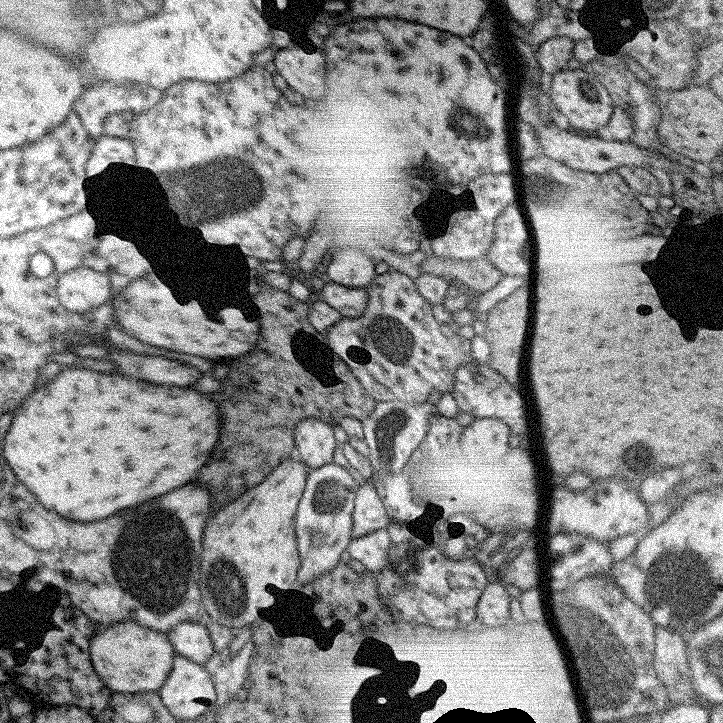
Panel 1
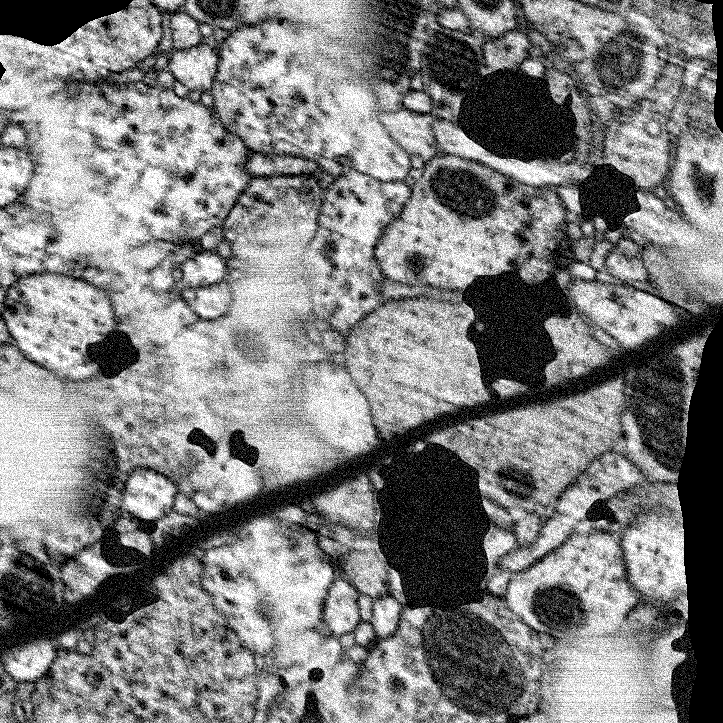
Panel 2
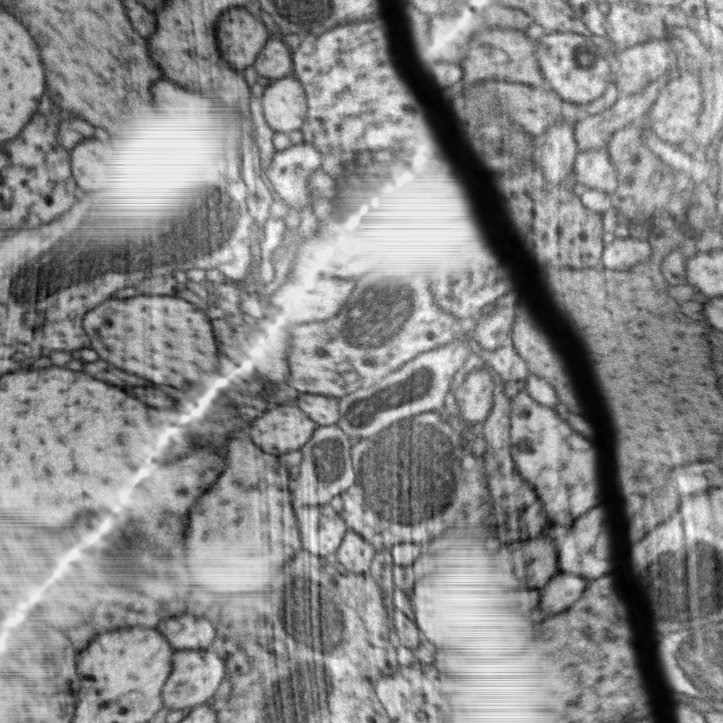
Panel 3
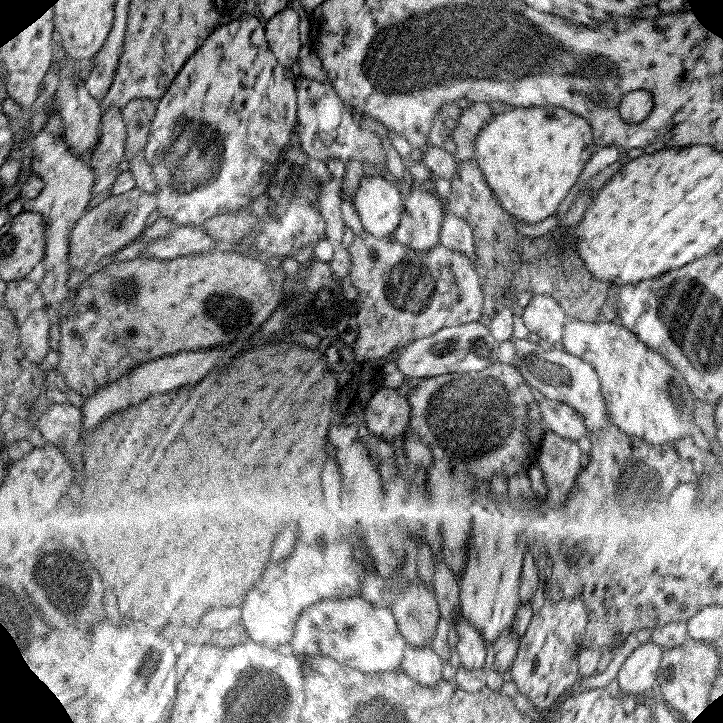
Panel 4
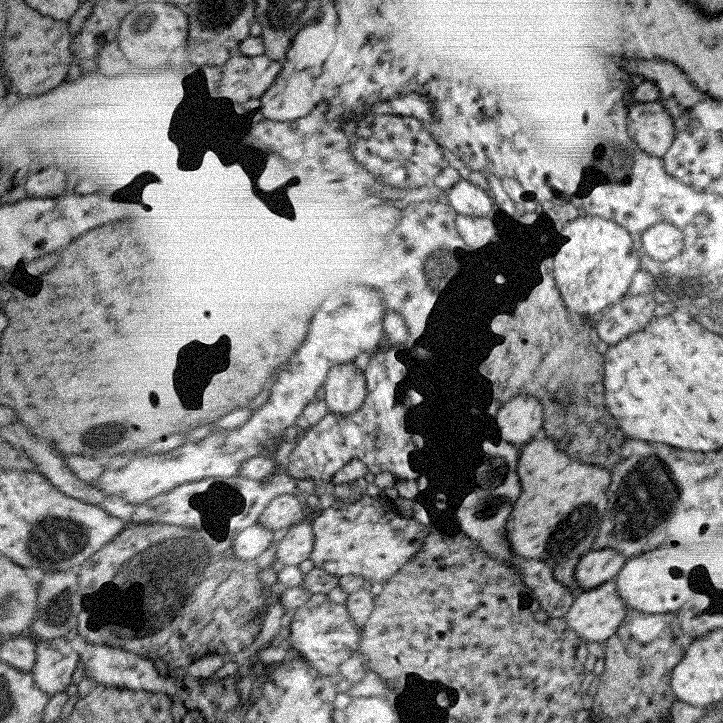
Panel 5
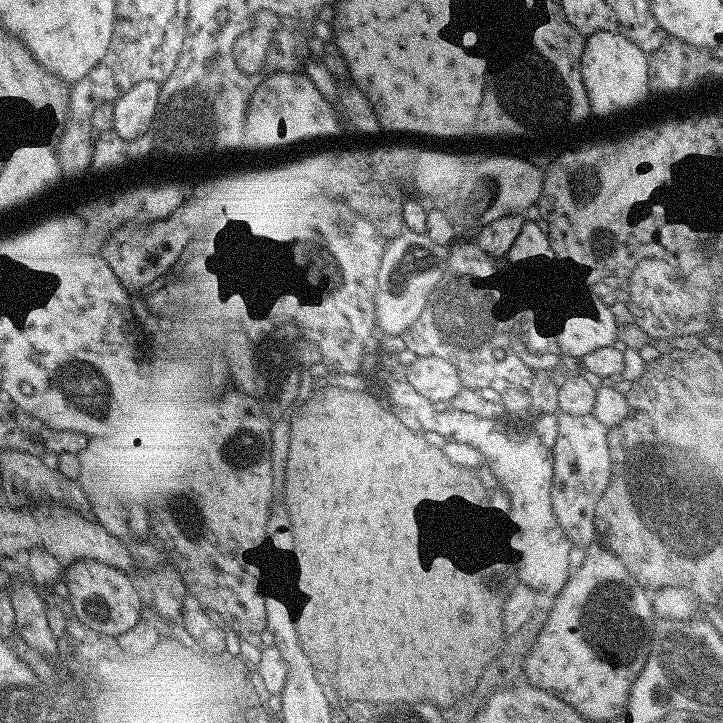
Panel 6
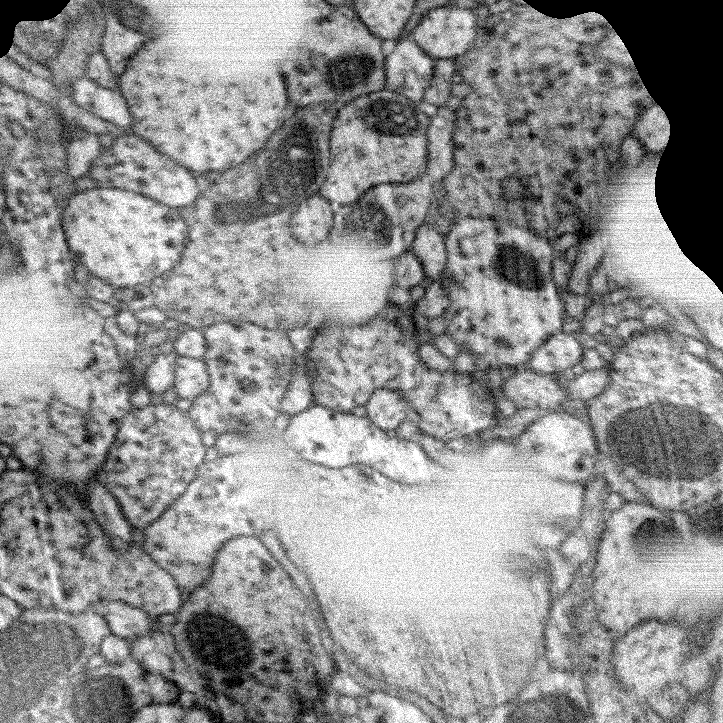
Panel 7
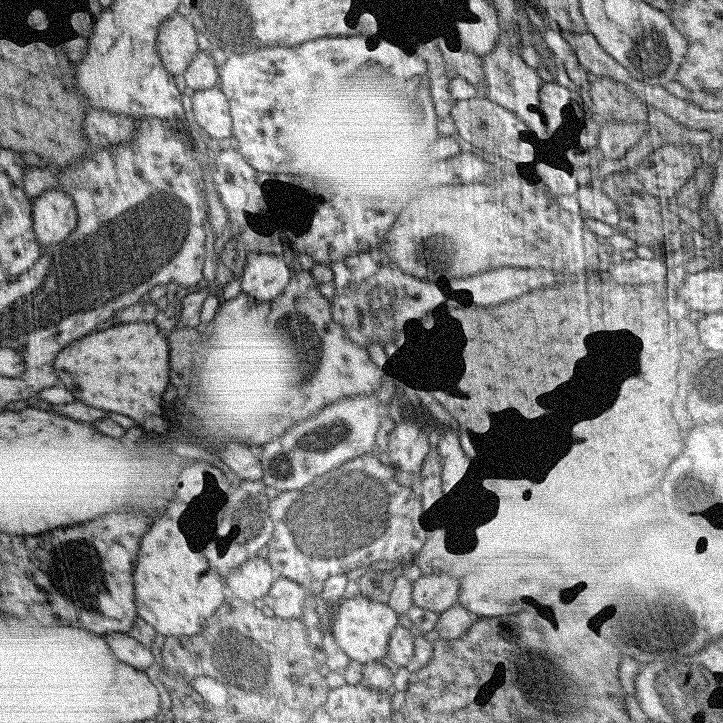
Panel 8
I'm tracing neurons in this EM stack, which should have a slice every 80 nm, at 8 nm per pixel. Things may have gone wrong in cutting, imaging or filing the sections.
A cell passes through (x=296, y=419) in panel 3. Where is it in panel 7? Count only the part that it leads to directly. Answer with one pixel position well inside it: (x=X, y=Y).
(x=313, y=221)

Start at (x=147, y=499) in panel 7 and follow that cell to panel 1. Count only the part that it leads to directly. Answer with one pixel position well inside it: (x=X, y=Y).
(x=401, y=212)

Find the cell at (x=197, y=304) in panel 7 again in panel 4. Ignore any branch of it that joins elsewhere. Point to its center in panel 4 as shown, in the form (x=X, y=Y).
(x=505, y=264)

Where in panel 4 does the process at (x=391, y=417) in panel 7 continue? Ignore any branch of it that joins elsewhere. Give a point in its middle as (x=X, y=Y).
(x=387, y=413)

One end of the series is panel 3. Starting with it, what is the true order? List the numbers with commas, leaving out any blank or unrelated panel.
3, 8, 4, 6, 1, 5, 2, 7

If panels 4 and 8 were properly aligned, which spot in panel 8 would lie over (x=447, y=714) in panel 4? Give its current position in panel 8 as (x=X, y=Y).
(x=460, y=673)

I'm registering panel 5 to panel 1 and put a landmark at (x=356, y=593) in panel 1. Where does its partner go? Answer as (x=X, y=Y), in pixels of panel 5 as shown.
(x=435, y=548)

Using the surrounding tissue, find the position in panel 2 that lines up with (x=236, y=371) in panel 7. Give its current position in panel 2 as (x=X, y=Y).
(x=233, y=343)

